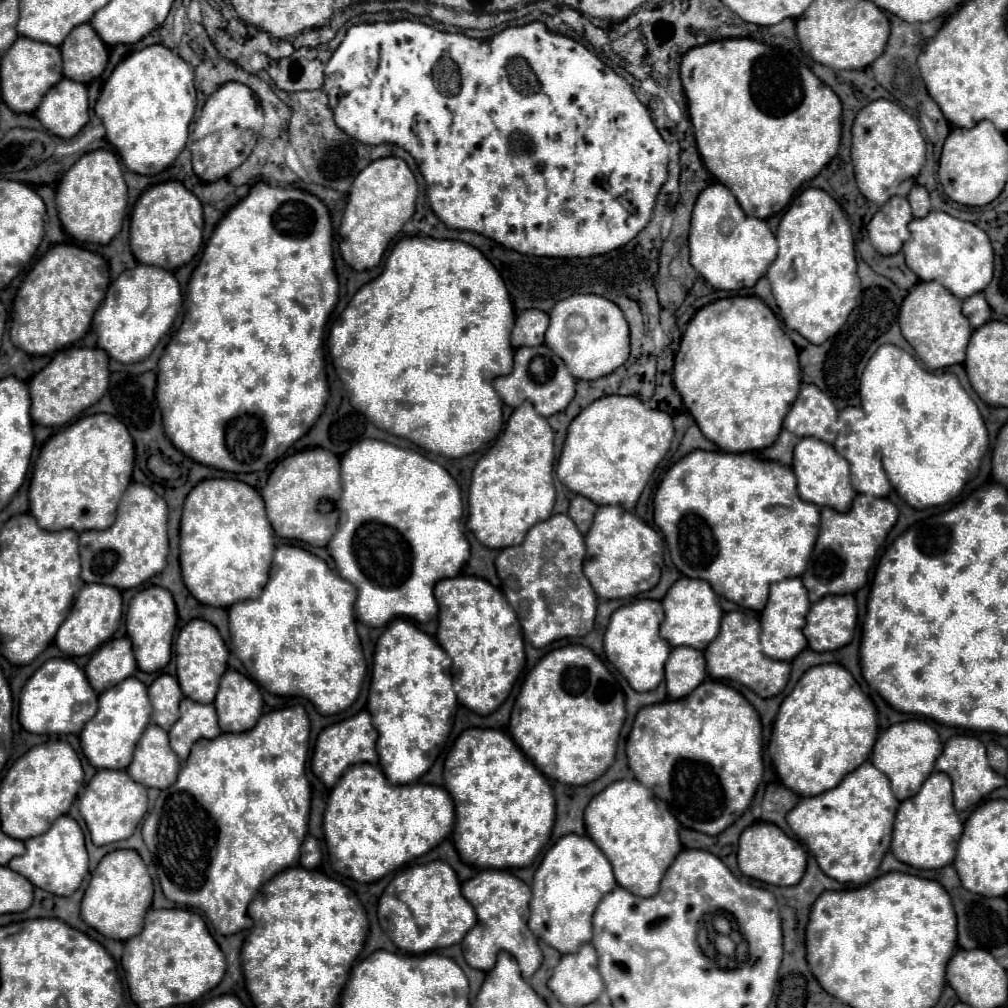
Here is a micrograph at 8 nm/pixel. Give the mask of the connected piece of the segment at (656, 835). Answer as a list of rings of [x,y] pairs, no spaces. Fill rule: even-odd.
[[[635,779],[615,781],[593,797],[585,809],[585,829],[611,861],[617,883],[641,897],[657,893],[663,873],[681,851],[677,819],[669,817],[655,793]]]

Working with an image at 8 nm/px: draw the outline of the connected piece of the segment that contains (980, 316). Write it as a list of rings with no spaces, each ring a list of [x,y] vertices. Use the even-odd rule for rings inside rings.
[[[981,293],[977,295],[971,295],[969,299],[963,301],[963,315],[969,319],[971,327],[981,327],[983,323],[989,321],[989,315],[991,315],[991,309],[985,301],[985,297]]]

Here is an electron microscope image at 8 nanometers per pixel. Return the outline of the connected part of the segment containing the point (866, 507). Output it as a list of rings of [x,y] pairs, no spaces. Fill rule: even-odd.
[[[857,495],[853,507],[847,513],[823,507],[819,537],[807,571],[801,575],[811,603],[819,601],[823,595],[843,595],[861,589],[867,583],[869,567],[873,565],[875,555],[895,521],[897,507],[891,501],[873,495]]]

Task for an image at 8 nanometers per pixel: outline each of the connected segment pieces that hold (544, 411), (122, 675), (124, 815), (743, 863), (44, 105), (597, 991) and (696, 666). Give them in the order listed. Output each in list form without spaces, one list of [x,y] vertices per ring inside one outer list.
[[[547,345],[519,347],[515,351],[515,367],[509,375],[493,379],[493,387],[509,407],[519,407],[523,401],[531,401],[535,411],[543,417],[563,411],[575,395],[575,377],[565,367],[565,361],[553,353]]]
[[[127,637],[121,639],[111,639],[105,645],[101,645],[91,661],[85,667],[85,675],[91,683],[91,687],[101,693],[113,683],[119,683],[121,679],[127,679],[135,673],[137,663],[133,655],[133,647]]]
[[[99,769],[87,783],[83,795],[77,799],[79,811],[87,823],[95,845],[109,845],[133,835],[137,823],[147,813],[147,787],[133,781],[125,771]]]
[[[755,821],[753,825],[745,827],[739,837],[737,861],[743,875],[759,879],[763,883],[785,887],[785,885],[797,885],[799,879],[803,877],[803,871],[807,865],[807,851],[797,841],[789,839],[775,823]]]
[[[61,79],[53,85],[35,111],[41,125],[57,137],[73,137],[89,121],[87,87]]]
[[[585,943],[577,953],[563,955],[547,985],[563,1005],[587,1005],[599,999],[605,987],[593,945]]]
[[[673,647],[665,663],[665,683],[671,699],[689,695],[699,683],[707,679],[705,657],[693,647]]]

